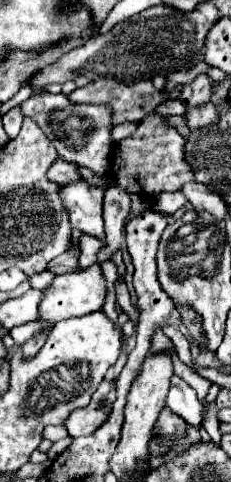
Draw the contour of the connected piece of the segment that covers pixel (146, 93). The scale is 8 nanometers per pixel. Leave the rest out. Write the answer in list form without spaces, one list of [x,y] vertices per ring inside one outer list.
[[[101,77],[85,87],[79,87],[75,89],[71,95],[69,95],[69,101],[73,103],[85,103],[85,105],[109,105],[111,107],[111,117],[113,117],[113,125],[119,125],[123,121],[141,121],[147,113],[153,111],[153,107],[157,107],[159,103],[163,103],[165,99],[177,99],[179,97],[179,89],[181,87],[175,87],[169,95],[165,95],[163,91],[157,91],[151,81],[137,81],[137,83],[131,83],[131,85],[125,85],[123,81],[115,79],[115,77]]]

